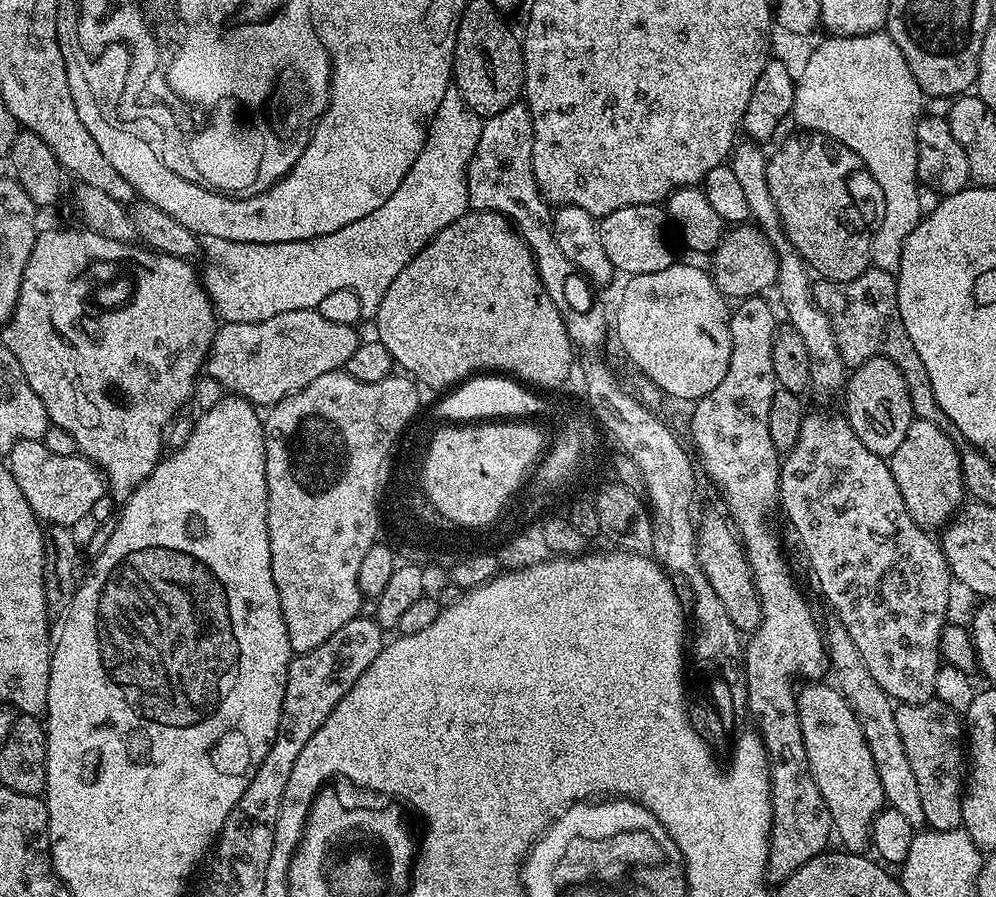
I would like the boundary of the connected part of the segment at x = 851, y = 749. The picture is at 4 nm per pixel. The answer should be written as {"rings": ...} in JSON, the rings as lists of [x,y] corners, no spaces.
{"rings":[[[824,682],[805,683],[808,685],[801,687],[796,697],[810,774],[822,798],[826,798],[834,836],[844,843],[843,851],[863,853],[870,844],[872,820],[886,804],[882,782],[854,710],[837,687],[820,683]]]}

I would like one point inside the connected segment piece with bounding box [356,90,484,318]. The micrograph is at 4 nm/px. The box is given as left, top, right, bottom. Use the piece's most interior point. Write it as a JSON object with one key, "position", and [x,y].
{"position":[434,194]}

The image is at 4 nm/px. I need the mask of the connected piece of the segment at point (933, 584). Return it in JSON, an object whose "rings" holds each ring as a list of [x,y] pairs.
{"rings":[[[812,411],[805,415],[794,446],[780,466],[779,507],[788,515],[804,547],[821,594],[836,611],[835,619],[850,634],[871,677],[893,701],[901,705],[924,704],[936,695],[934,678],[942,663],[940,635],[949,619],[948,599],[954,577],[939,539],[910,518],[889,461],[866,450],[848,425],[847,415],[839,415]]]}

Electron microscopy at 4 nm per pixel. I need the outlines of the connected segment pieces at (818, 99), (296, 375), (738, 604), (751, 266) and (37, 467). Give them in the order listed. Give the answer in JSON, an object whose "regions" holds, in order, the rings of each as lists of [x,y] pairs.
{"regions":[[[[887,31],[871,32],[865,36],[832,36],[824,38],[820,45],[808,56],[804,69],[795,77],[793,108],[790,116],[800,123],[801,129],[809,132],[821,132],[832,140],[842,142],[870,170],[882,198],[886,202],[884,217],[872,233],[872,264],[883,272],[900,271],[902,246],[906,238],[921,222],[918,210],[918,190],[921,182],[918,174],[918,150],[916,149],[916,124],[922,119],[921,108],[925,94],[918,86],[902,50],[888,37]]],[[[315,308],[275,314],[257,324],[227,324],[217,331],[208,351],[206,372],[228,394],[235,394],[257,406],[271,406],[301,392],[314,378],[339,372],[350,354],[358,350],[362,336],[351,324],[330,322]]],[[[721,515],[706,518],[697,525],[696,560],[707,576],[719,601],[727,612],[727,617],[744,634],[750,634],[761,623],[761,602],[757,598],[757,590],[753,584],[752,572],[748,560],[744,556],[743,545],[733,532],[727,519]]],[[[745,222],[729,227],[711,255],[712,280],[721,294],[733,301],[767,293],[767,288],[771,289],[778,278],[778,258],[774,246],[770,246],[766,234],[755,223]]],[[[23,440],[8,451],[6,463],[18,490],[22,490],[30,510],[34,510],[37,520],[45,525],[71,526],[78,518],[91,516],[94,502],[106,495],[104,473],[79,454],[67,456],[47,448],[44,440]]]]}

